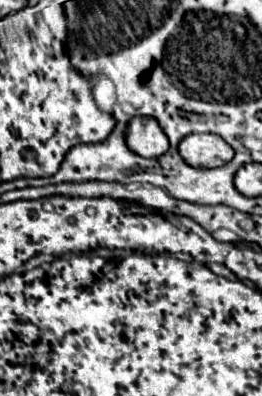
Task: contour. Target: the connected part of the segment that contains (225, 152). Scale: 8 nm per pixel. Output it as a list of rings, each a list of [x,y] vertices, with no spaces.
[[[212,133],[186,135],[178,143],[178,153],[190,167],[204,167],[204,169],[220,167],[234,157],[232,147],[224,143],[222,137]]]

